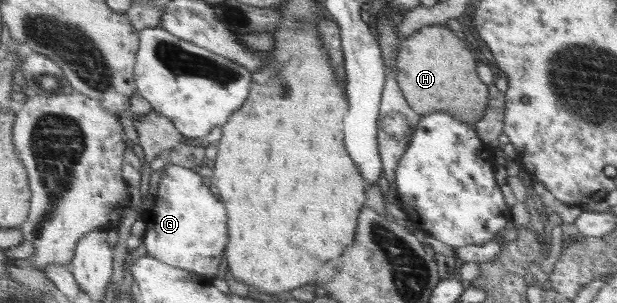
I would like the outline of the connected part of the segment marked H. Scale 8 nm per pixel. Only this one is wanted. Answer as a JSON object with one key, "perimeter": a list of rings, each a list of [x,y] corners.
{"perimeter":[[[446,25],[423,27],[404,39],[399,45],[396,70],[399,89],[419,115],[444,111],[475,124],[487,109],[489,89],[477,77],[477,59]]]}

